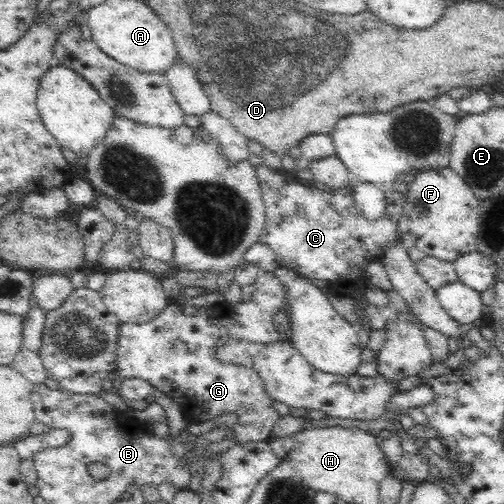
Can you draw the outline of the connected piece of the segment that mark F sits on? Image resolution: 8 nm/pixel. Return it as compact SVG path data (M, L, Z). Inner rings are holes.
M449 166L420 171L416 179L408 184L408 192L404 193L405 203L402 216L398 224L399 237L406 249L416 248L425 255L454 262L460 256L475 250L477 232L479 231L479 206L481 199L478 198L470 186L466 184L459 173L454 172Z

